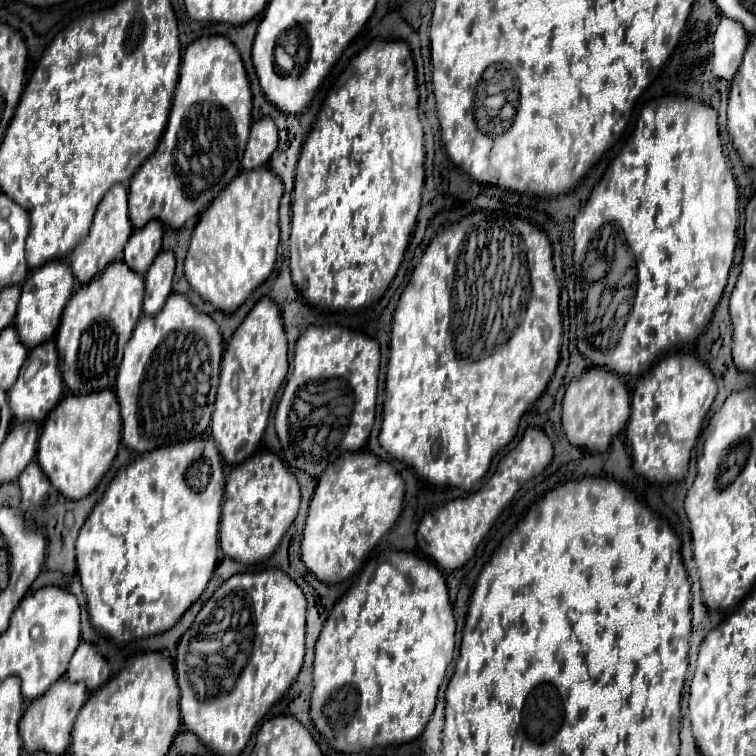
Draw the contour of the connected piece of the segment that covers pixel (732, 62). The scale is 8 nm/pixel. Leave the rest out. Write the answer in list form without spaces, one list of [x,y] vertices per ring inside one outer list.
[[[722,19],[714,33],[714,51],[712,51],[712,75],[718,81],[732,81],[738,71],[744,51],[748,45],[746,31],[738,21]]]

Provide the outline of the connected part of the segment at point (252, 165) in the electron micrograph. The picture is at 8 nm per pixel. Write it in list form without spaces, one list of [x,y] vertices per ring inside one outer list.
[[[262,117],[254,121],[246,145],[246,153],[242,159],[242,167],[246,171],[252,171],[268,165],[276,147],[278,147],[278,127],[274,125],[274,121],[270,121],[270,117]]]

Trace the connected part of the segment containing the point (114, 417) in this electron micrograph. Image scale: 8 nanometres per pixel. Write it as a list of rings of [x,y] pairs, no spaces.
[[[104,389],[96,395],[68,395],[58,403],[58,409],[46,417],[38,441],[38,465],[50,483],[66,499],[88,497],[102,477],[110,471],[122,439],[122,419],[114,393]]]

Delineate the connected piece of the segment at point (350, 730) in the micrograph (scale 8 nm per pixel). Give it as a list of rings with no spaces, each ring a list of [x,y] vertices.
[[[388,551],[388,555],[380,555],[374,557],[372,561],[366,563],[366,567],[362,569],[356,585],[348,591],[348,595],[344,595],[330,611],[330,617],[326,619],[326,625],[318,637],[318,645],[316,645],[316,655],[314,655],[314,685],[312,685],[312,697],[310,697],[310,717],[316,725],[316,729],[326,737],[328,745],[334,751],[340,753],[354,753],[354,751],[362,751],[362,749],[372,749],[372,747],[386,747],[386,745],[404,745],[414,741],[426,727],[426,723],[430,721],[430,715],[434,711],[436,705],[436,695],[438,695],[438,687],[446,675],[446,667],[450,665],[452,657],[454,657],[454,629],[456,629],[456,621],[452,615],[452,605],[450,605],[450,597],[446,591],[446,583],[444,577],[440,575],[438,567],[420,555],[414,553],[406,553],[406,551]]]

